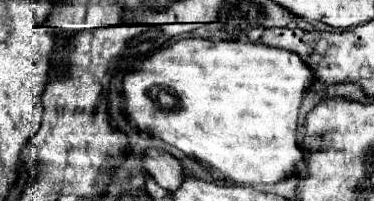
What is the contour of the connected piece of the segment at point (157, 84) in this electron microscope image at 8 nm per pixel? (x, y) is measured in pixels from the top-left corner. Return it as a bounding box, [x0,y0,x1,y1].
[123,38,315,184]

